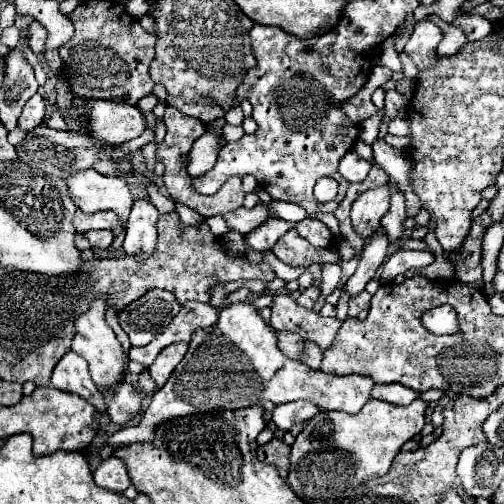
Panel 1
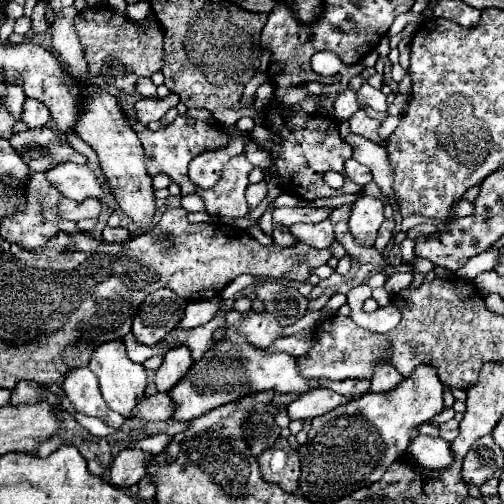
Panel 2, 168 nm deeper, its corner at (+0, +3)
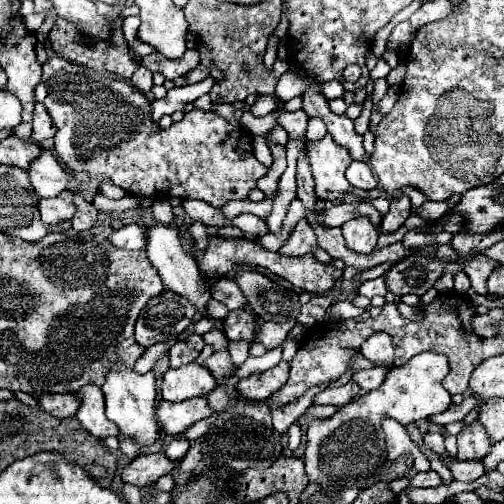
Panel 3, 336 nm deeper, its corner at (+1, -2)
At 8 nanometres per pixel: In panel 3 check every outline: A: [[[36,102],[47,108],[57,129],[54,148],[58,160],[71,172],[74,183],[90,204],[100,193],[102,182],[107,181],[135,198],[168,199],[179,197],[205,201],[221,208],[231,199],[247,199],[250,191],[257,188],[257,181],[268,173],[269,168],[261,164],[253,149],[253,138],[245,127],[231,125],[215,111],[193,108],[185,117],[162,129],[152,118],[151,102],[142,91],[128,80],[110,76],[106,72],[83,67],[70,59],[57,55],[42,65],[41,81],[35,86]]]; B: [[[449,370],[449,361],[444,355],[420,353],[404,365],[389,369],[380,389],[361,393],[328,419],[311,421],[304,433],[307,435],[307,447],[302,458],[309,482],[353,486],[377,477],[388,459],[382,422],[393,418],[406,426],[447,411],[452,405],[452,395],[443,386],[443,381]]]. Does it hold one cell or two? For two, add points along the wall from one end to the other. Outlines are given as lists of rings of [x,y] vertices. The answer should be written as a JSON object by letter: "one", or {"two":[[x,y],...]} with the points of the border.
{"A":"one","B":"one"}

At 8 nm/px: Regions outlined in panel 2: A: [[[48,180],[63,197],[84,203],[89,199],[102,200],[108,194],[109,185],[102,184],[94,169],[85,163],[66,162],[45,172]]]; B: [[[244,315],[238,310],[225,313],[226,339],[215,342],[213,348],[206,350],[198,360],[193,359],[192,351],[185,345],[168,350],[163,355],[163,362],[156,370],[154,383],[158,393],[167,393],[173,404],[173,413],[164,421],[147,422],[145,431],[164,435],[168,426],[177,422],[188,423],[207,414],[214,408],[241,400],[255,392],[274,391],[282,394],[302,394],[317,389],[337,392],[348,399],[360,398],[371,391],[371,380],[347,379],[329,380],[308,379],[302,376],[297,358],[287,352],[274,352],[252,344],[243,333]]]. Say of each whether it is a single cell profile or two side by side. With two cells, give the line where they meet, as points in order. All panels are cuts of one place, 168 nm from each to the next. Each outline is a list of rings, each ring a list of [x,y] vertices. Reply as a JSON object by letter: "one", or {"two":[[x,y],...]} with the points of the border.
{"A":"one","B":{"two":[[193,359],[189,368],[168,392]]}}

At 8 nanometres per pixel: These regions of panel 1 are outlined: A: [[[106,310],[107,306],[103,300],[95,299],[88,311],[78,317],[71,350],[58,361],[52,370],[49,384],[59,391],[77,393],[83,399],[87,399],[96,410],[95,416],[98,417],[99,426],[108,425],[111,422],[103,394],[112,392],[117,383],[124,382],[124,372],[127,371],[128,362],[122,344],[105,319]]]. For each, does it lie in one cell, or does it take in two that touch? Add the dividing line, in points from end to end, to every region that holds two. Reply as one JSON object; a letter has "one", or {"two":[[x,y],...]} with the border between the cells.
{"A":{"two":[[70,350],[77,352],[87,363],[91,381],[102,394]]}}

